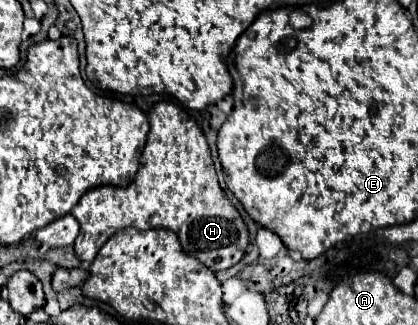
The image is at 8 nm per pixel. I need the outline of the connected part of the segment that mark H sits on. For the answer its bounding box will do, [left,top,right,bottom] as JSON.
[73,102,249,272]

